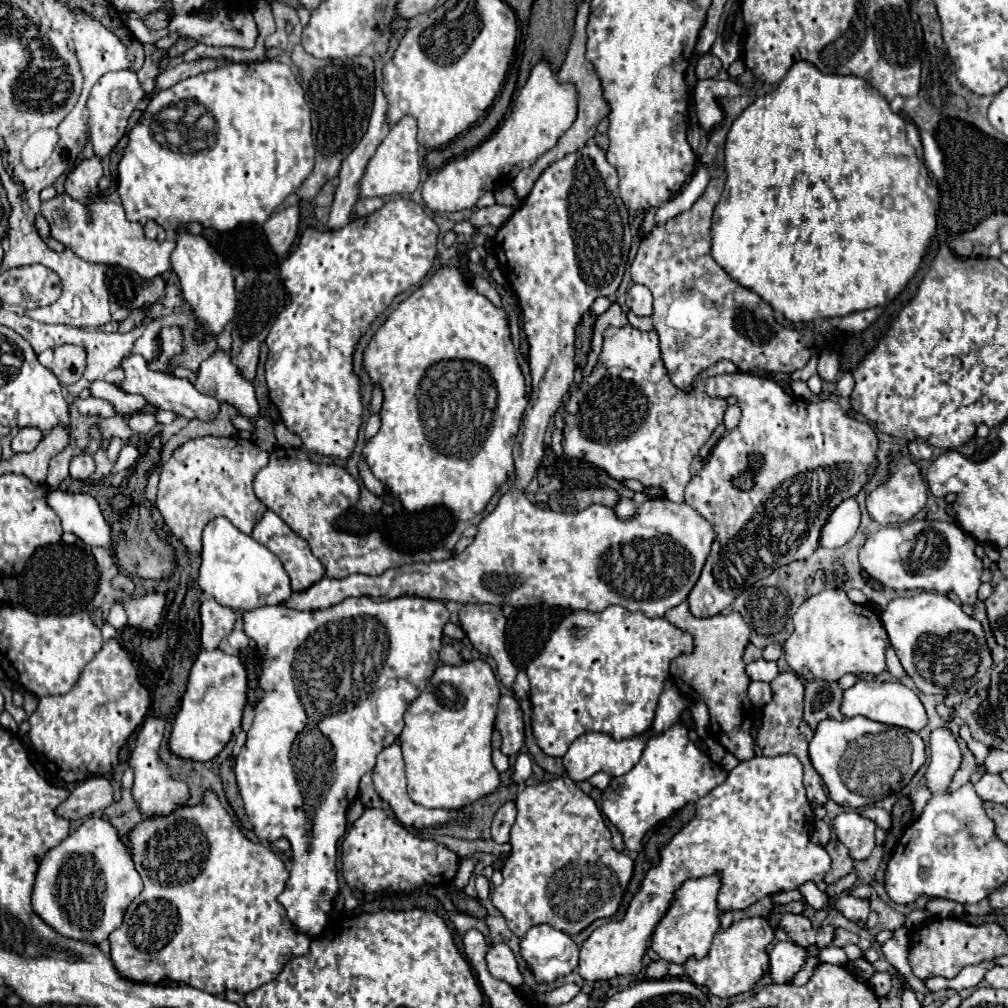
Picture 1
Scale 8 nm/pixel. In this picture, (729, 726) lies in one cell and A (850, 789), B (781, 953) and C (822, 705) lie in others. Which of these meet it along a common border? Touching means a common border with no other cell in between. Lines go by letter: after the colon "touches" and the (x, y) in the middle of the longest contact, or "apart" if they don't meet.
A: apart
B: apart
C: apart

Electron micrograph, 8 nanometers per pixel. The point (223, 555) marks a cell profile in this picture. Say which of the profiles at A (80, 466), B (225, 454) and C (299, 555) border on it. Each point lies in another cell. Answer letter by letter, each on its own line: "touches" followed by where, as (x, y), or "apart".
A: apart
B: touches (227, 520)
C: touches (277, 558)

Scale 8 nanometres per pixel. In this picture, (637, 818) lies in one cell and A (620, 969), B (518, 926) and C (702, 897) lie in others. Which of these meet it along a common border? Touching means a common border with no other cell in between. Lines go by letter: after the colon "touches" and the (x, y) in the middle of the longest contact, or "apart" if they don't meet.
A: touches (713, 788)
B: touches (603, 815)
C: apart

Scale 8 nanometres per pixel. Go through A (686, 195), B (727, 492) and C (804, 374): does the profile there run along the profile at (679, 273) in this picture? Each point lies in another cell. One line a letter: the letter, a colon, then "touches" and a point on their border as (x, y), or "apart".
A: touches (688, 208)
B: touches (755, 372)
C: touches (804, 366)

